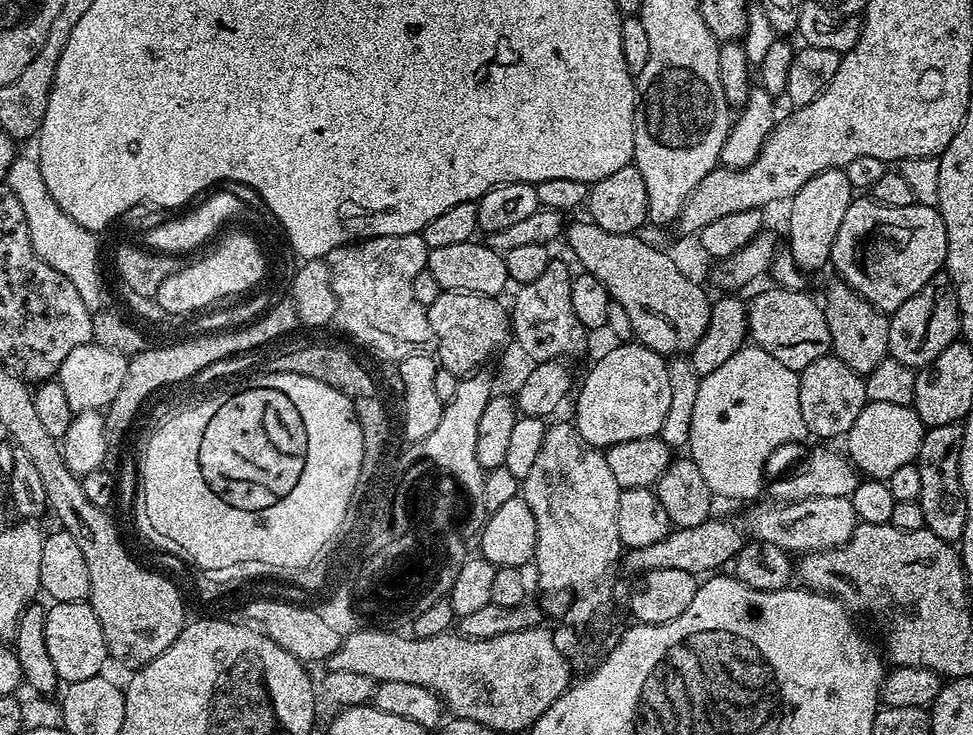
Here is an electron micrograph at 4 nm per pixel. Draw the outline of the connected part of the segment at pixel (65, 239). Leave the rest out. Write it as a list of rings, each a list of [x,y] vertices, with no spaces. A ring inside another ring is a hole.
[[[24,154],[17,155],[10,166],[6,183],[10,191],[22,202],[22,210],[26,214],[26,222],[30,230],[30,238],[34,250],[54,270],[66,274],[74,286],[78,286],[78,294],[82,294],[82,302],[96,310],[104,300],[104,276],[100,273],[100,244],[97,233],[88,232],[74,218],[70,218],[60,209],[58,202],[50,198],[50,190],[46,190],[46,182],[42,178],[42,170],[35,159]]]

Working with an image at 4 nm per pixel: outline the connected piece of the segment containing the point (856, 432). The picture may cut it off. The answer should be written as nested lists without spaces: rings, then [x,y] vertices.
[[[871,400],[862,413],[858,414],[857,421],[844,438],[848,448],[846,454],[861,475],[869,479],[887,481],[899,467],[915,463],[921,452],[925,431],[926,426],[911,405],[904,407]]]

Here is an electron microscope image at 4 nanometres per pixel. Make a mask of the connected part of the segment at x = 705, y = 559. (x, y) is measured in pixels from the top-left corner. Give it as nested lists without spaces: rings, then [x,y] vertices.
[[[709,518],[704,524],[693,528],[676,528],[669,531],[662,542],[654,542],[651,546],[630,548],[623,553],[623,567],[628,567],[632,574],[649,572],[650,570],[686,570],[693,574],[712,574],[729,562],[736,559],[738,550],[746,543],[746,536],[728,520]]]

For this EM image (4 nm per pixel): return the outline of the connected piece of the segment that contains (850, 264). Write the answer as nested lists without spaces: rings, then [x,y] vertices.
[[[856,198],[842,217],[842,226],[838,226],[838,238],[834,238],[830,264],[833,269],[836,267],[835,275],[849,284],[859,296],[880,312],[891,314],[902,306],[902,302],[906,302],[906,298],[914,298],[914,294],[918,294],[930,278],[942,271],[947,249],[946,226],[936,208],[918,203],[891,208],[877,204],[871,198]]]

